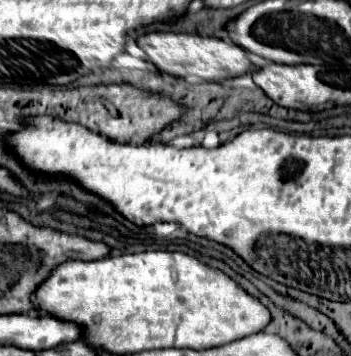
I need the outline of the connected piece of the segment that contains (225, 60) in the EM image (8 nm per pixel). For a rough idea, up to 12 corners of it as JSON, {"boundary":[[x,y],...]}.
{"boundary":[[149,32],[137,46],[175,78],[227,80],[253,70],[229,40]]}

